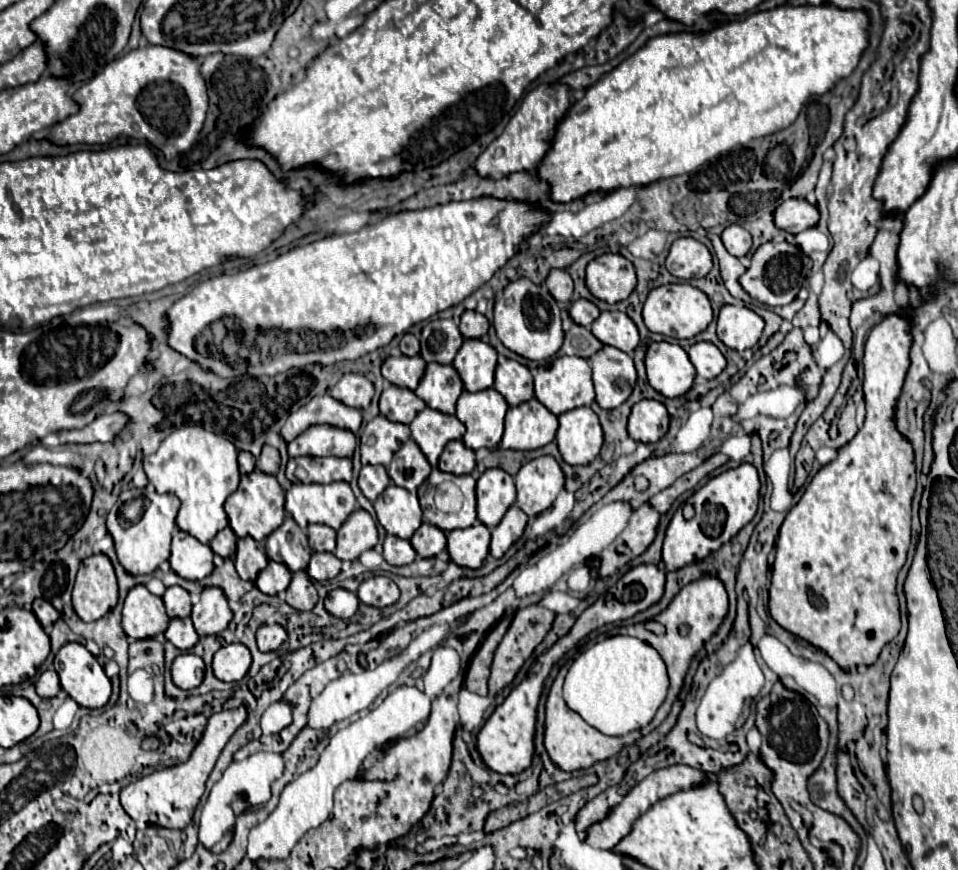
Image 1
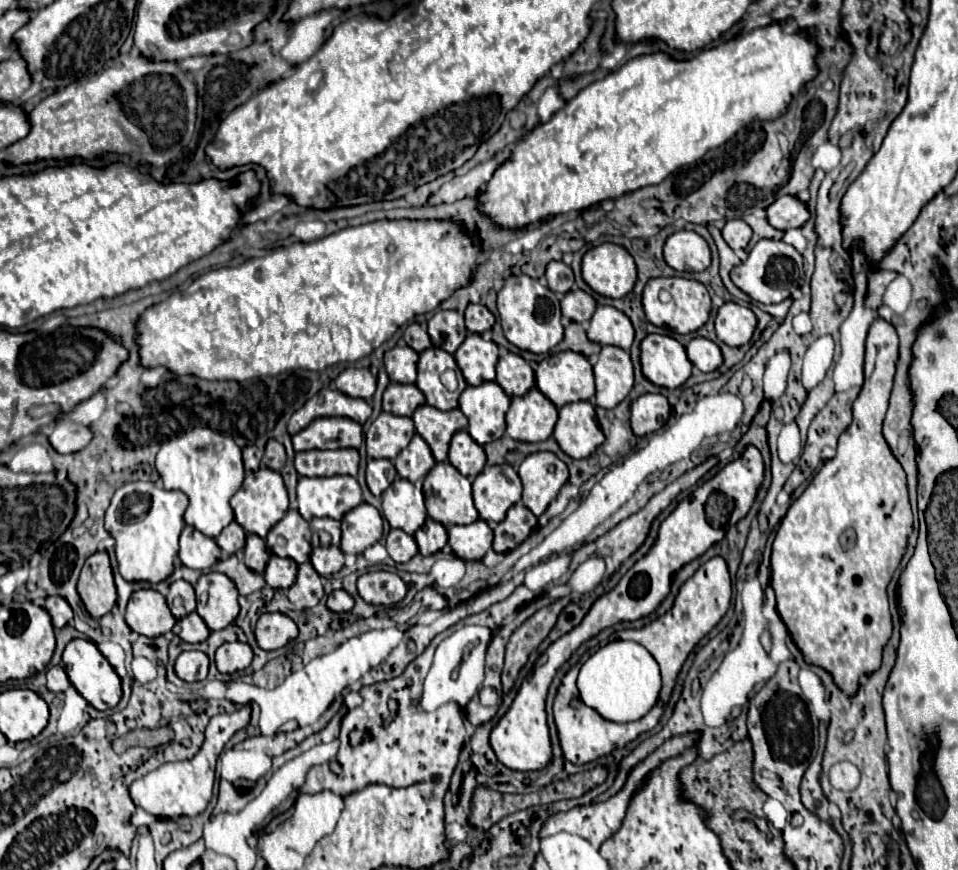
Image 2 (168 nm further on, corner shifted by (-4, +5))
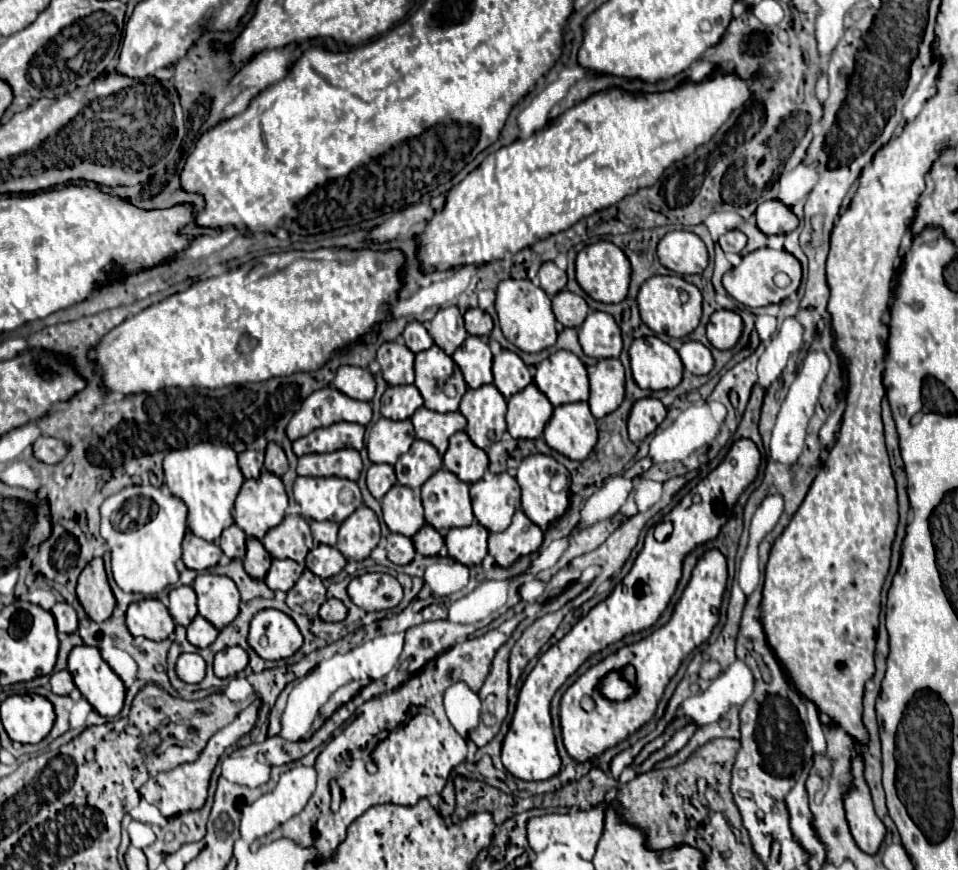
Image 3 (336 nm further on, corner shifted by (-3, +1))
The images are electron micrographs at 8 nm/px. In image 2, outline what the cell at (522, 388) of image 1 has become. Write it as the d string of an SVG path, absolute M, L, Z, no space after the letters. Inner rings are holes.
M507 352L497 362L497 384L507 396L523 396L535 386L535 374L519 354Z

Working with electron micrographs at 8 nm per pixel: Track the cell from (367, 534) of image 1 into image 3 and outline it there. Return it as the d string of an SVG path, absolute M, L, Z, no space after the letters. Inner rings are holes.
M360 506L348 520L340 524L336 548L346 560L364 560L380 539L378 516L368 506Z

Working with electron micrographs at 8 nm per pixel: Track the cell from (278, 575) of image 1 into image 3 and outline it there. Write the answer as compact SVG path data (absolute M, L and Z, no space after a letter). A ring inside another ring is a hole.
M272 560L272 566L264 578L270 590L288 592L302 574L302 566L294 560Z

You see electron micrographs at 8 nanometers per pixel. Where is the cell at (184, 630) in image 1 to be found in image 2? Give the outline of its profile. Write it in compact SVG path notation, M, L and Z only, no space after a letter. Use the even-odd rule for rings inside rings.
M191 612L189 616L181 618L179 620L179 626L181 626L181 632L179 636L185 640L185 642L203 642L207 640L207 636L211 634L211 630L207 628L207 624L203 622L203 618L197 614L197 612Z

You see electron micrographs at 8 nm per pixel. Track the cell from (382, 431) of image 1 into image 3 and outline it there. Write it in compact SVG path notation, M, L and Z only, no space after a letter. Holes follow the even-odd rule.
M380 418L368 436L366 448L370 462L376 464L396 464L402 454L406 454L416 440L414 426L410 420L388 420Z

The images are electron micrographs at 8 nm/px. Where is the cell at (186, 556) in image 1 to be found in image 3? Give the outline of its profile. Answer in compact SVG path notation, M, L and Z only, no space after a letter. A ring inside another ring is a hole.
M190 530L184 536L182 550L184 550L182 552L184 564L190 570L196 570L196 572L202 572L202 570L208 570L208 568L216 566L220 556L222 556L222 550L214 542L206 542L206 540L194 536Z

